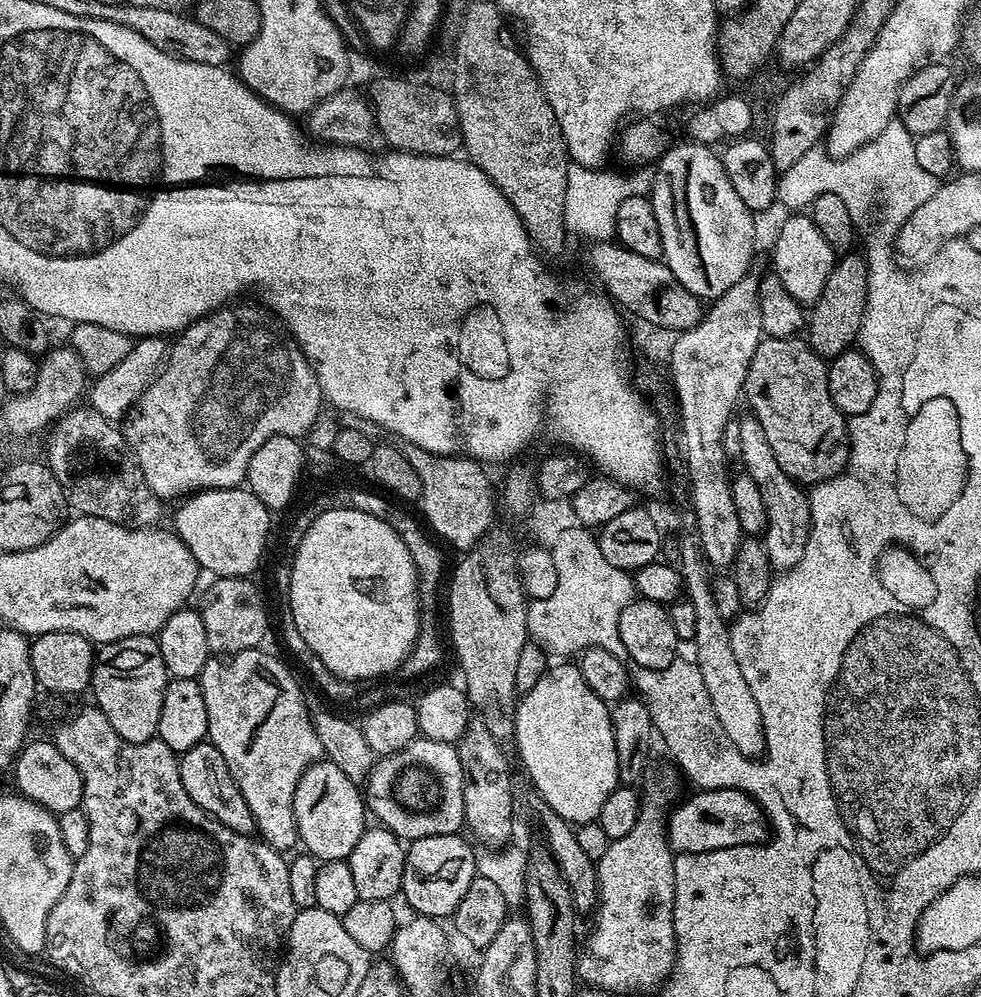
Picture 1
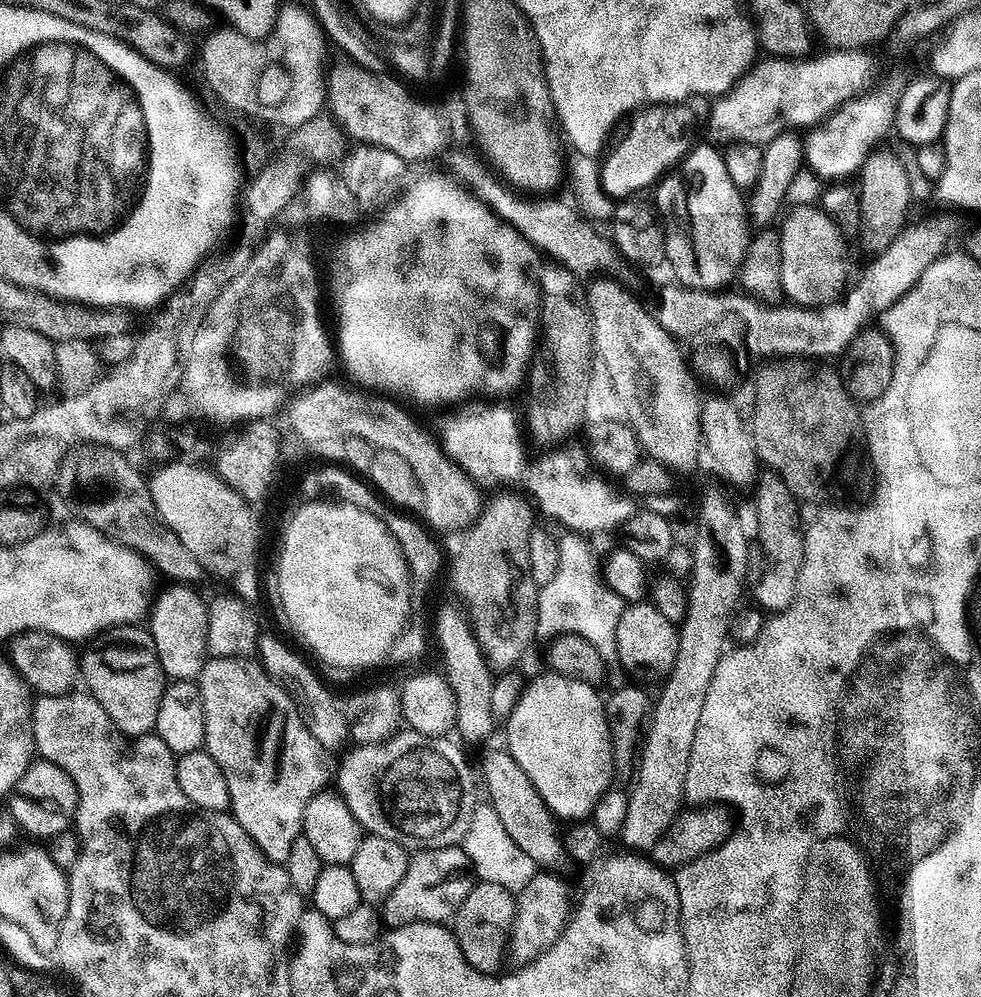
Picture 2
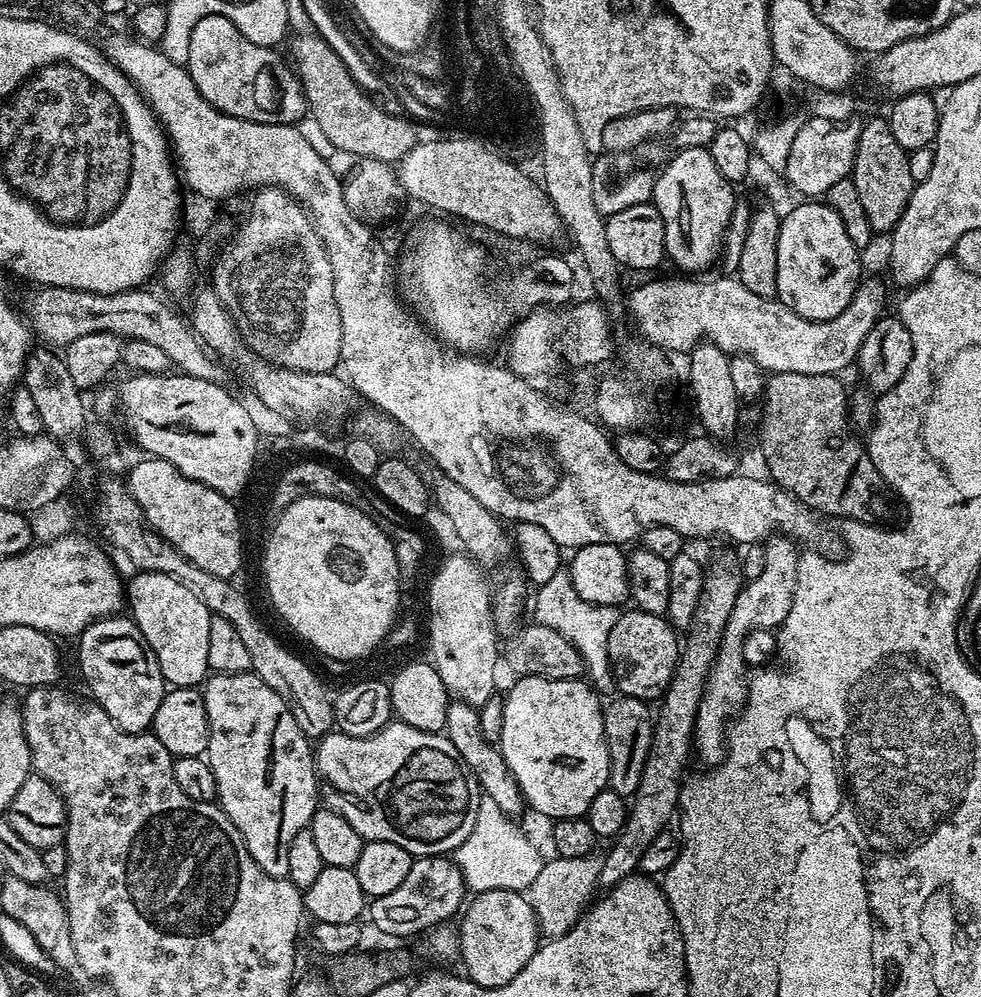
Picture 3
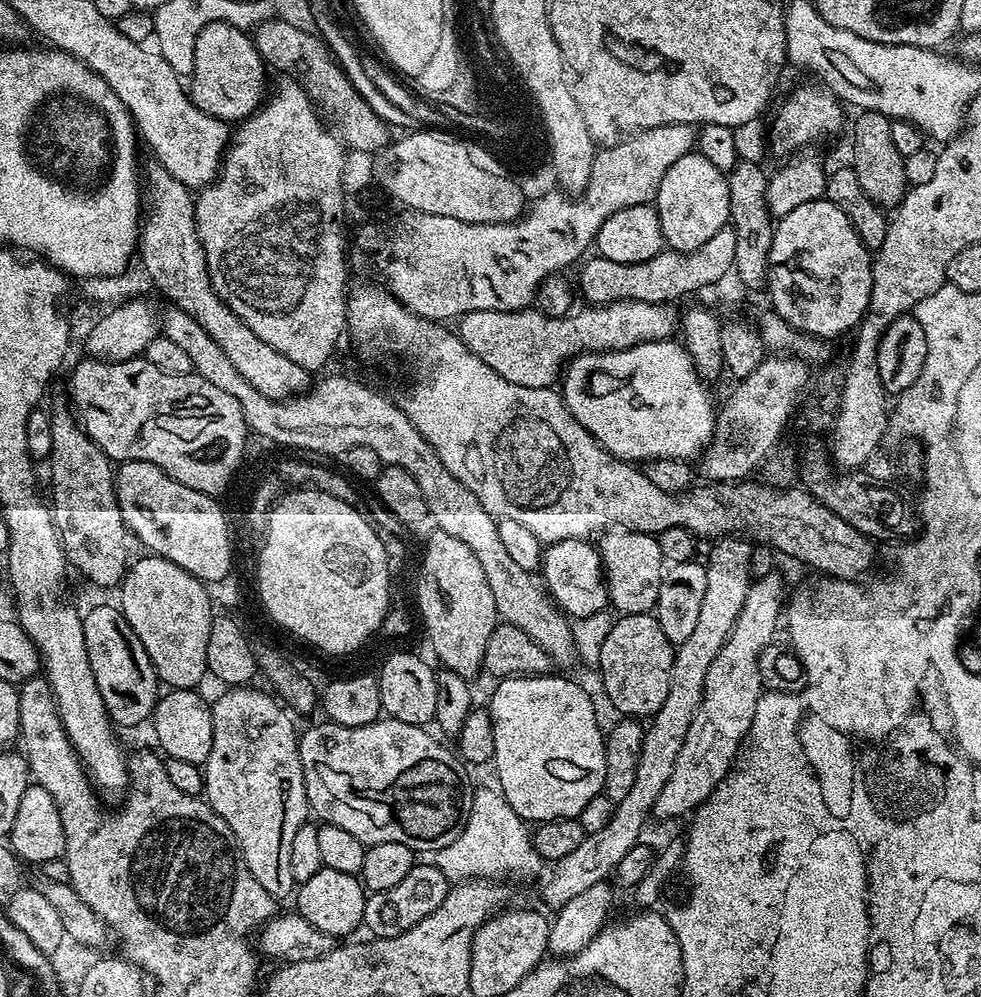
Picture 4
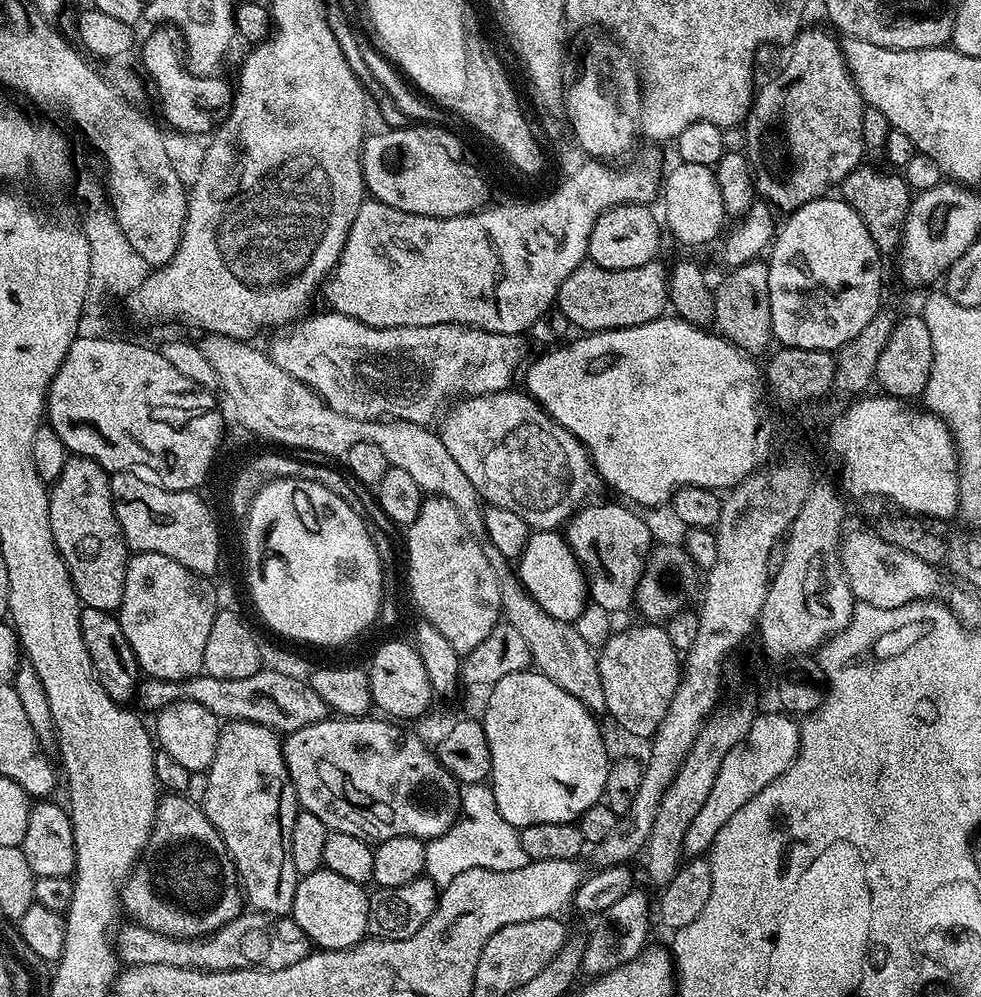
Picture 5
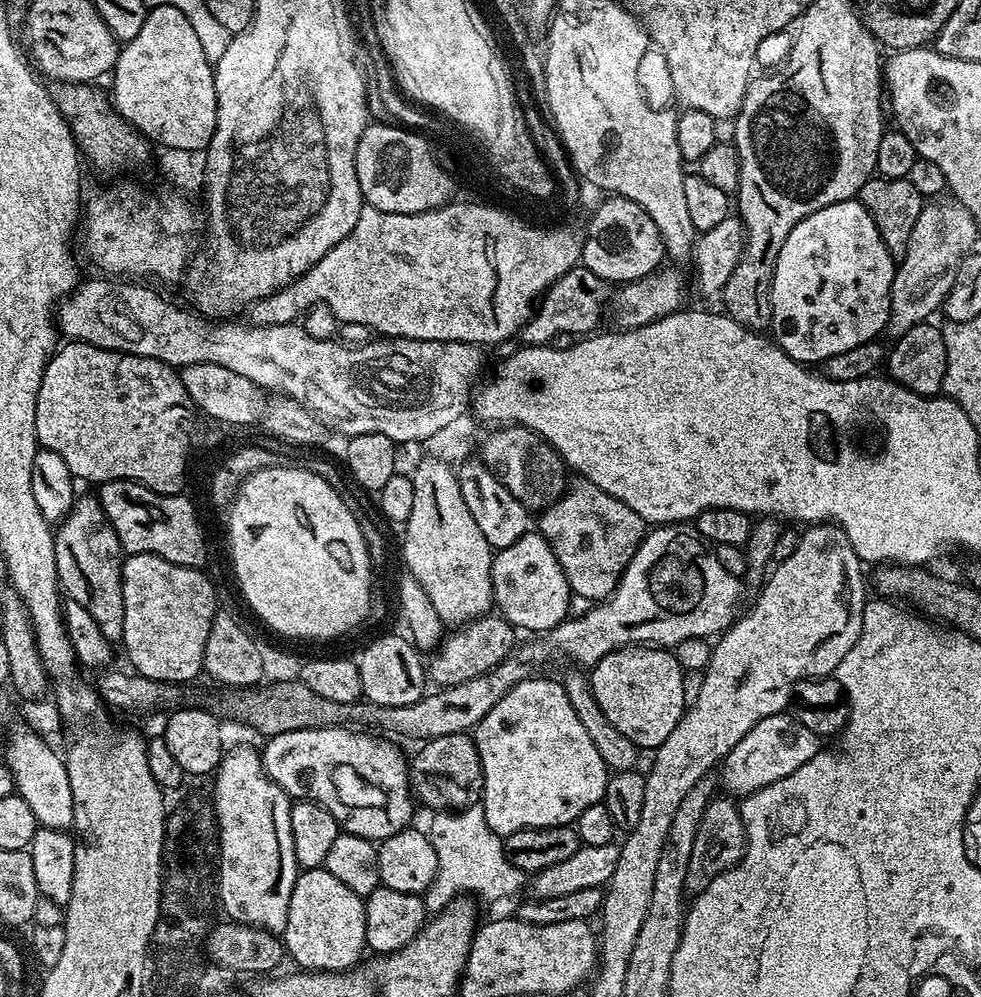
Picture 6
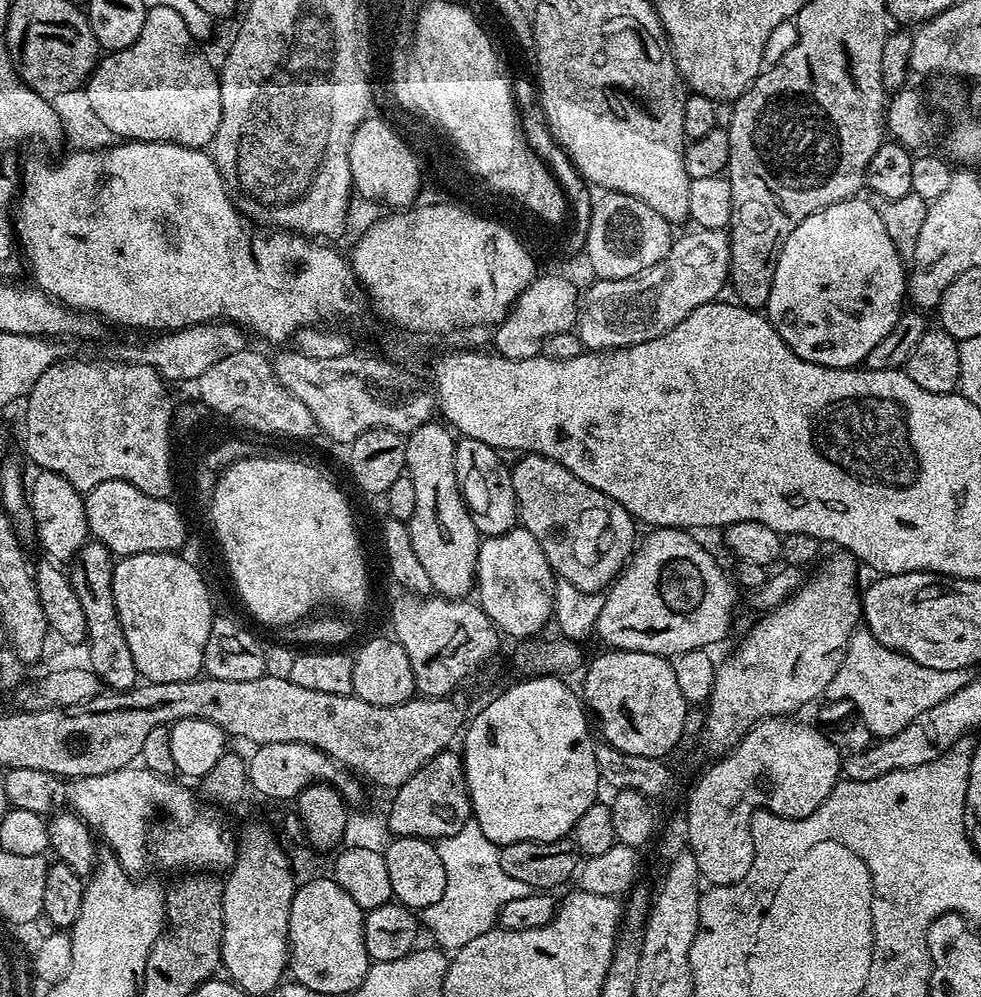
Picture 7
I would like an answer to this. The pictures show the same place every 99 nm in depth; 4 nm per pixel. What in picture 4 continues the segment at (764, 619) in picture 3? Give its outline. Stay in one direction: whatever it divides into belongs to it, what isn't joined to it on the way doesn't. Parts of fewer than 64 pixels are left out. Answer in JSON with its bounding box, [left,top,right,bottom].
[652,576,786,820]

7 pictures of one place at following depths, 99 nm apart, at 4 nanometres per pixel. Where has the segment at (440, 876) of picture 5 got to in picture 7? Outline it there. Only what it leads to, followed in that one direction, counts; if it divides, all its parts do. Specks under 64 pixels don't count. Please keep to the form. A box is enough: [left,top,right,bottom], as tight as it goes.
[422,822,533,950]

